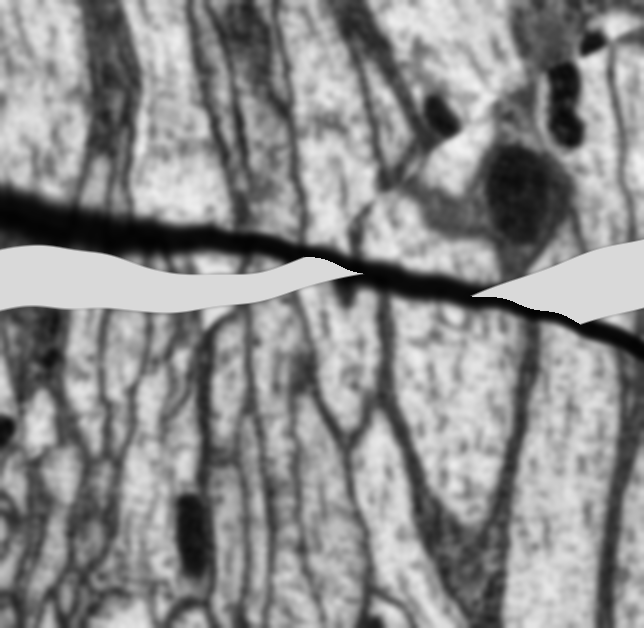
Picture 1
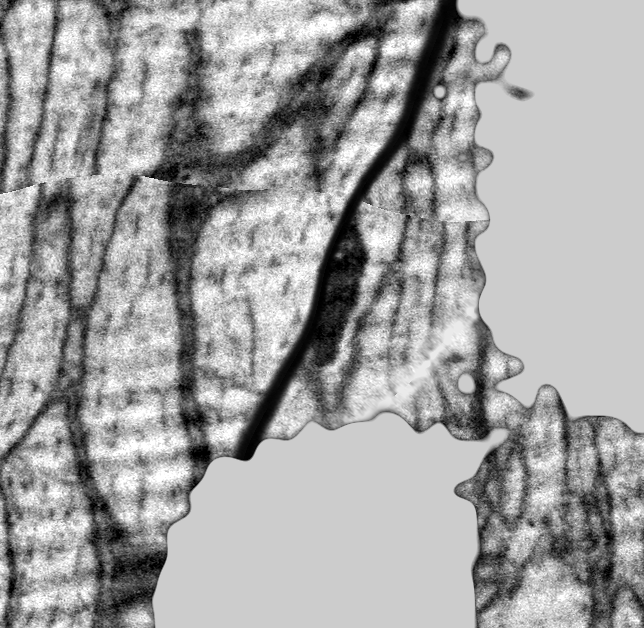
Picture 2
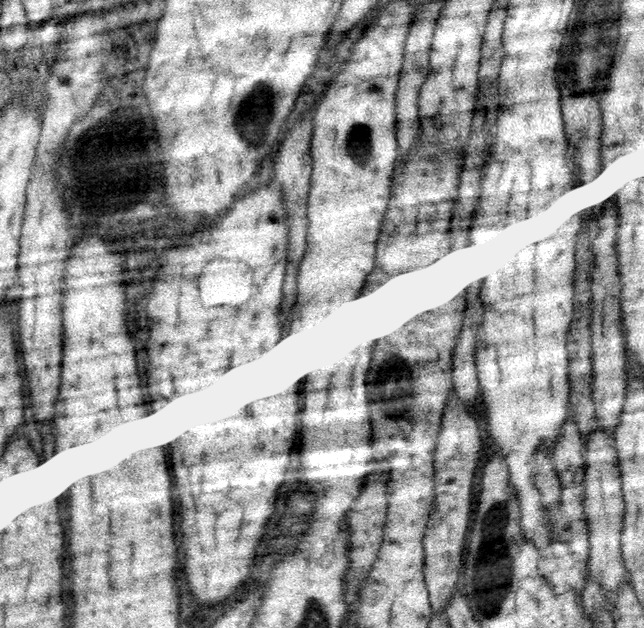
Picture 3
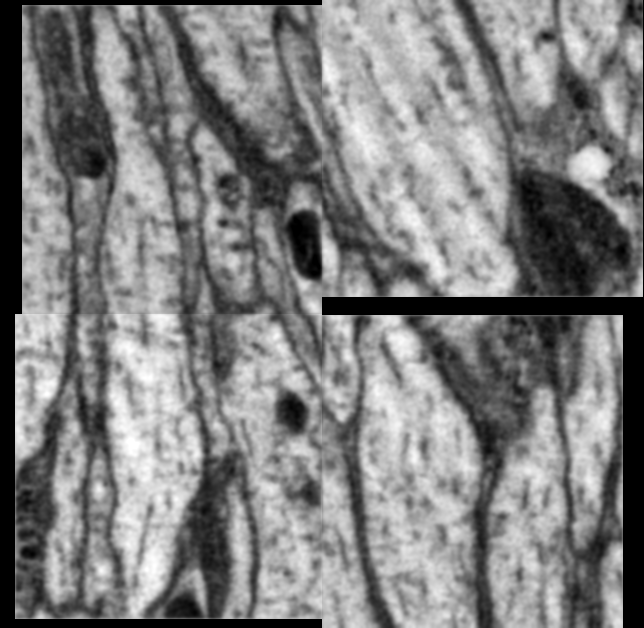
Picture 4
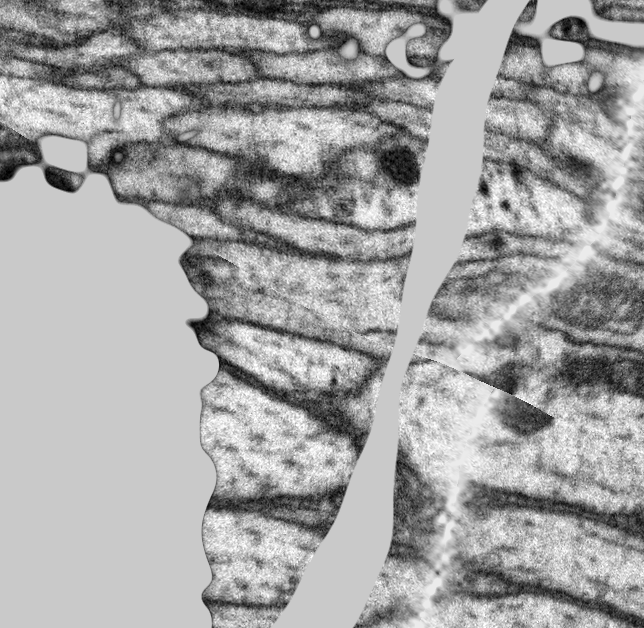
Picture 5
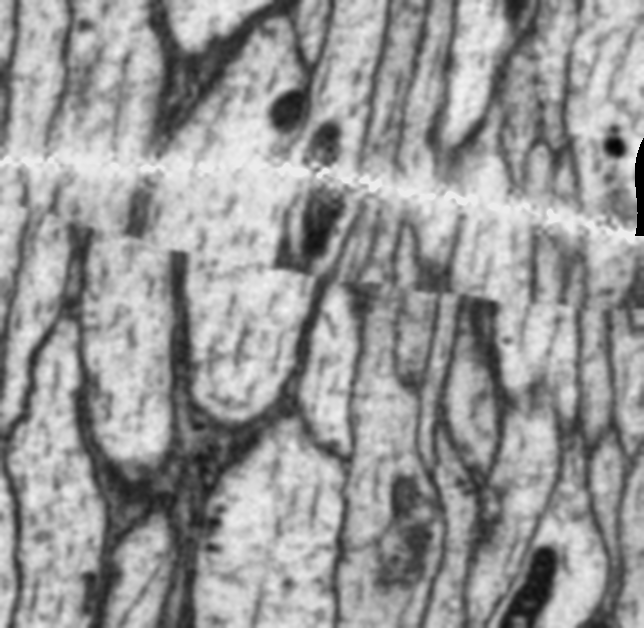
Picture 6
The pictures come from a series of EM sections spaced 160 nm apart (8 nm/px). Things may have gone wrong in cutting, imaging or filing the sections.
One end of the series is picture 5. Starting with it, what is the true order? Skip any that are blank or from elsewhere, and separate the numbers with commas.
5, 6, 2, 1, 3, 4

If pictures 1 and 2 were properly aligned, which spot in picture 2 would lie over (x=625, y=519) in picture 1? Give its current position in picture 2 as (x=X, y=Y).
(x=66, y=551)

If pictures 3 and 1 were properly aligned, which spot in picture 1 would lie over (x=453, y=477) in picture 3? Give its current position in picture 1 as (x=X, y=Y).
(x=236, y=472)

